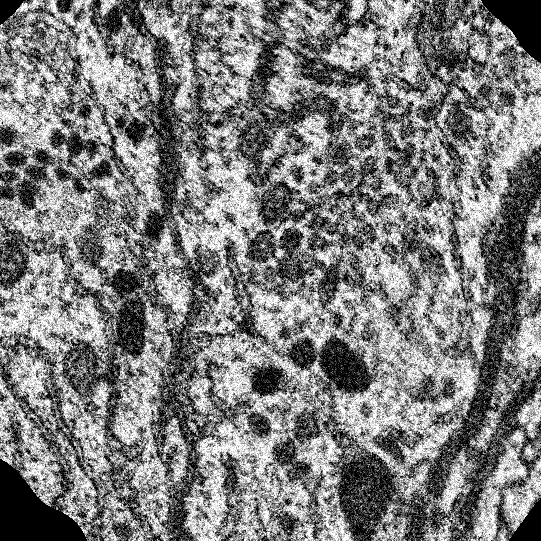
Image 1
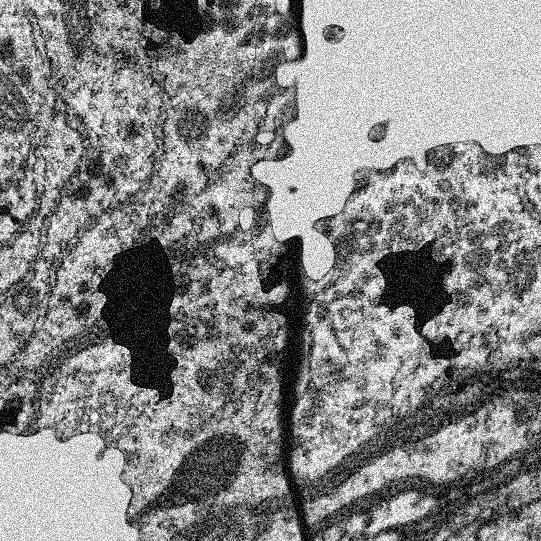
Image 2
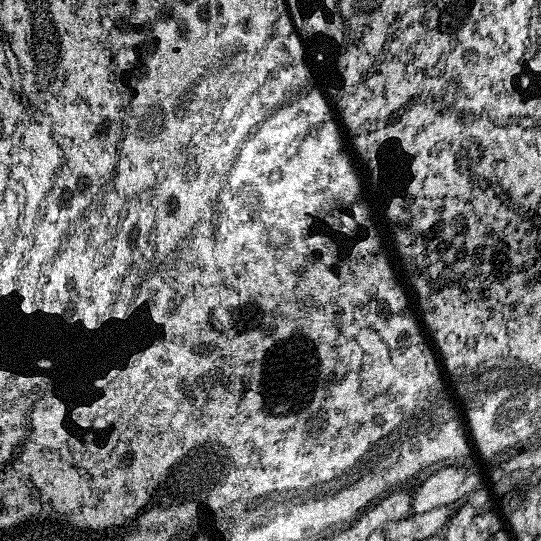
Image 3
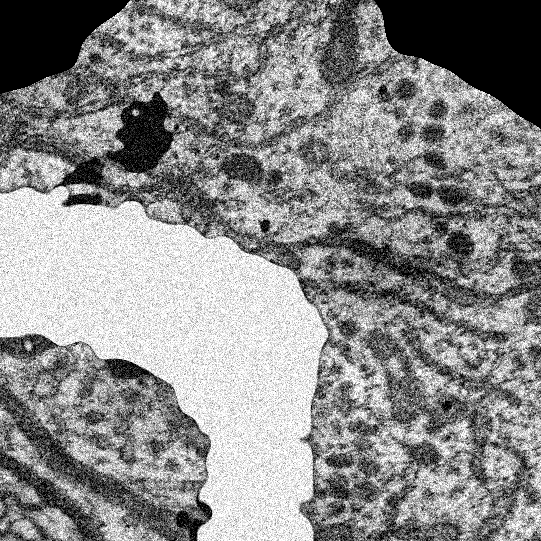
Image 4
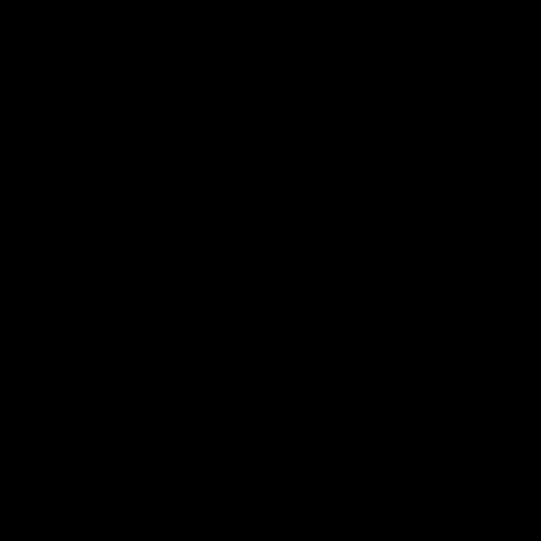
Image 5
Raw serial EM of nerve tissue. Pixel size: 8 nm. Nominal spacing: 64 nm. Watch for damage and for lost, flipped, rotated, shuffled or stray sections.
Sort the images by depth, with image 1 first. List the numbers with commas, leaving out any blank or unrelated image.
1, 4, 2, 3

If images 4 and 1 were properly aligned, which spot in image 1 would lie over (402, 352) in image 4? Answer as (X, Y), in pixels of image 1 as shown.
(255, 116)

